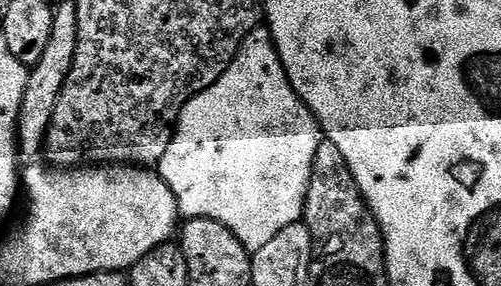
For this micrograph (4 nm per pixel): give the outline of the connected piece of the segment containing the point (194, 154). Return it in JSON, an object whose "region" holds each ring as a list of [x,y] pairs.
{"region":[[[260,26],[250,33],[246,40],[240,44],[237,56],[232,60],[231,67],[223,73],[221,80],[217,80],[217,84],[205,88],[205,92],[201,92],[197,96],[193,96],[193,100],[189,100],[189,104],[182,110],[182,114],[179,117],[176,131],[176,143],[178,145],[185,144],[181,152],[185,172],[196,188],[203,194],[204,202],[197,202],[193,206],[195,210],[193,212],[198,217],[207,217],[210,220],[226,225],[226,227],[234,231],[238,240],[251,252],[258,252],[264,249],[264,247],[270,245],[272,240],[284,235],[289,230],[287,228],[291,227],[295,222],[298,221],[300,223],[302,221],[308,188],[313,179],[315,163],[318,161],[317,150],[319,150],[320,144],[324,141],[325,134],[317,114],[296,91],[291,82],[268,27]]]}

